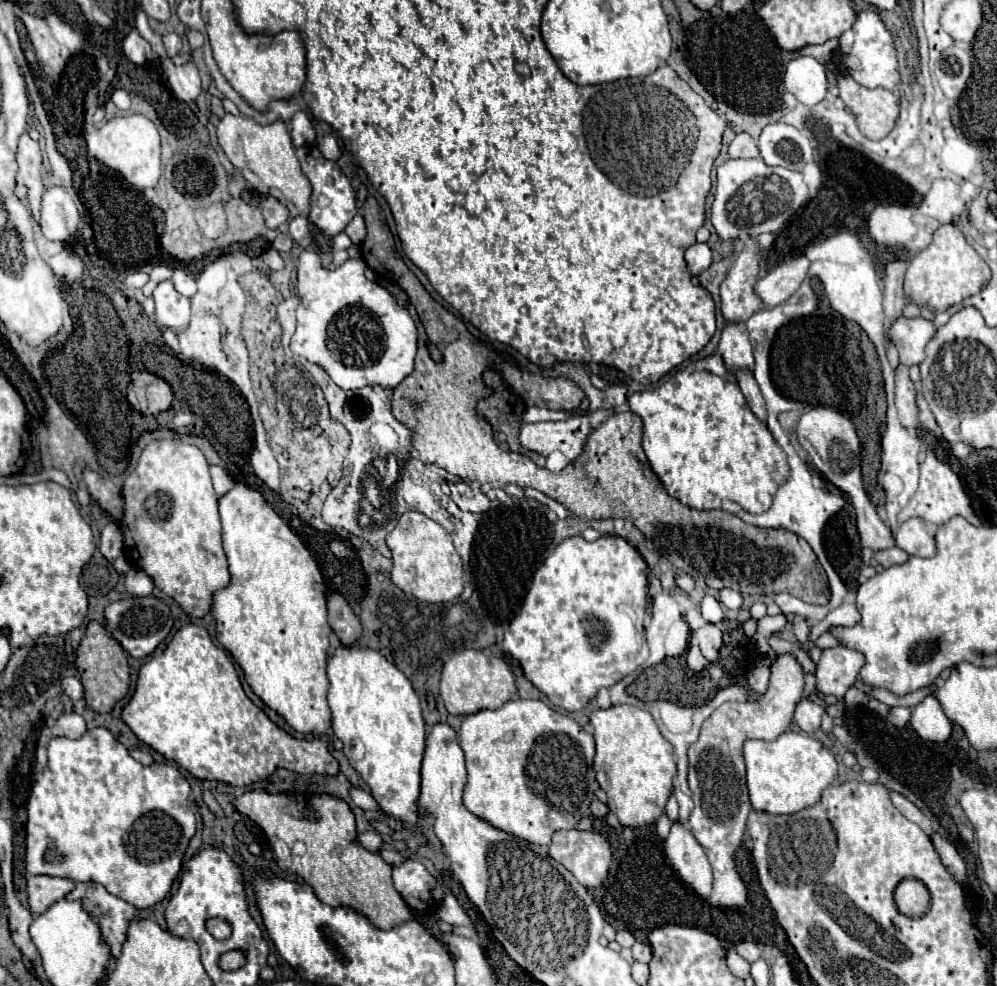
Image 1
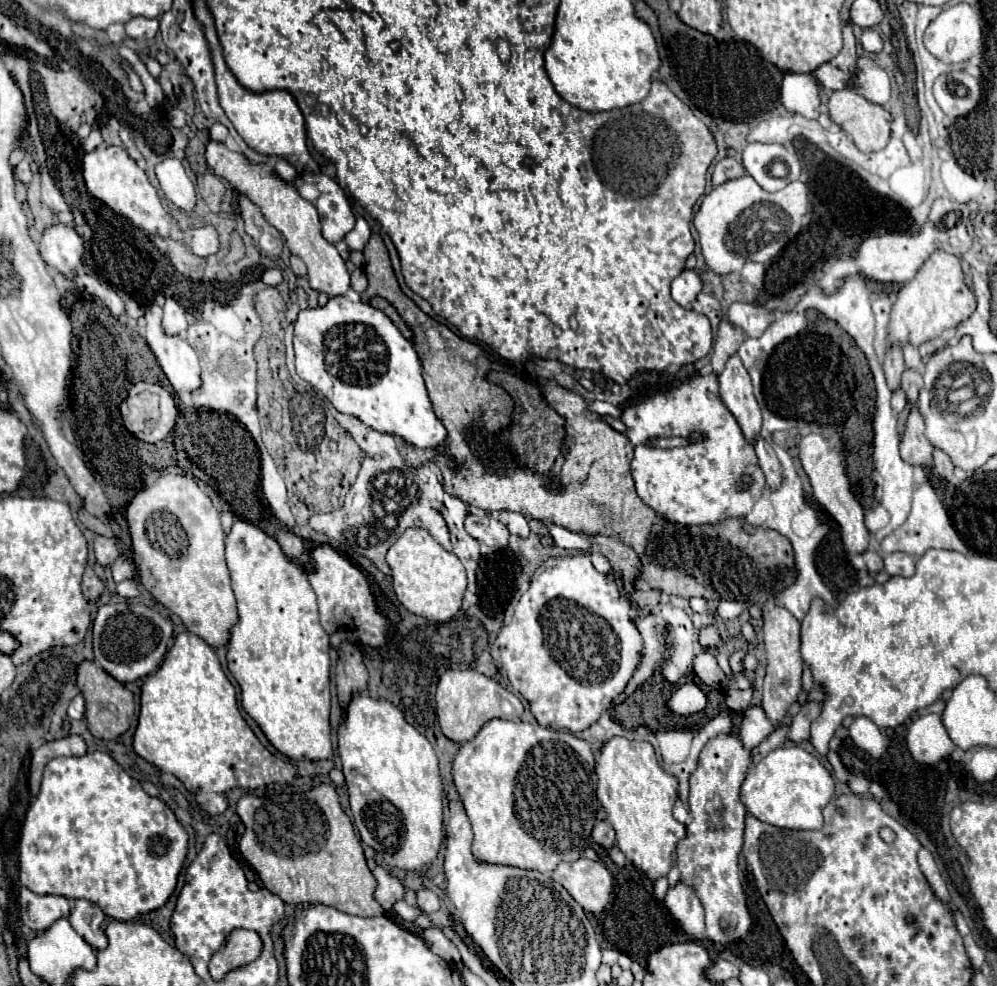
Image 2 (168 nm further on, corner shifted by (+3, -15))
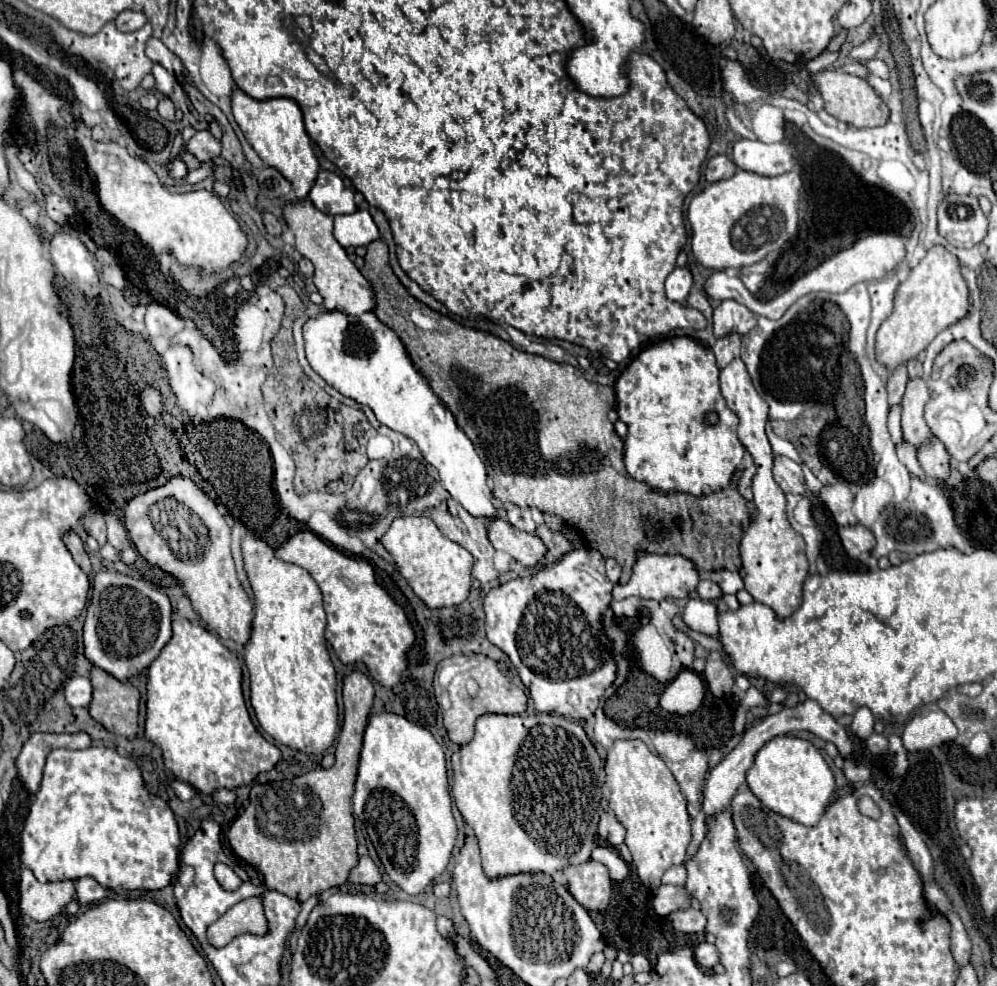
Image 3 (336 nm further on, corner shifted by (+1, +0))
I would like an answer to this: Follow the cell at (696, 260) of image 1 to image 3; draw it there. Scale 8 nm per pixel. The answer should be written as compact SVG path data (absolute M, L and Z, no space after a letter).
M676 267L666 279L666 297L678 303L684 303L690 293L692 283L694 283L692 273L686 267Z

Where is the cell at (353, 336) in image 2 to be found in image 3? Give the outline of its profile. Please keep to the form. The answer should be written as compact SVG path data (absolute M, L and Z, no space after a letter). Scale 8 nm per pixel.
M324 309L316 317L308 317L302 331L304 331L304 343L306 343L304 345L306 359L308 359L310 367L330 387L334 387L344 397L350 397L356 403L370 407L382 425L416 441L424 459L440 471L444 489L468 513L472 513L476 517L486 517L486 519L496 517L496 505L492 503L492 491L486 483L486 467L484 467L482 459L474 451L472 441L456 425L454 415L438 401L436 393L430 389L430 385L426 383L422 373L414 367L414 363L406 351L406 345L402 343L402 339L398 337L398 333L394 329L390 329L386 323L382 323L376 317L376 313L372 313L372 311L364 311L362 315L344 315L340 309L332 309L332 311Z

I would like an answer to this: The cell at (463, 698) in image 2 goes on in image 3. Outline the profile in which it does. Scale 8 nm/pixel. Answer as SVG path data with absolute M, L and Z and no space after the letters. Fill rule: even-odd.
M452 655L438 663L434 675L434 691L436 701L444 717L444 727L448 731L450 741L464 745L474 737L474 721L484 713L524 713L528 697L524 691L514 685L510 679L502 675L498 665L486 655ZM474 681L478 685L476 695L470 695L466 685Z

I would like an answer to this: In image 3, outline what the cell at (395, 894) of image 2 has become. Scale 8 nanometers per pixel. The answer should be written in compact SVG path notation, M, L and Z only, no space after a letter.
M368 855L360 857L360 863L350 871L350 883L378 885L380 881L382 881L382 871Z

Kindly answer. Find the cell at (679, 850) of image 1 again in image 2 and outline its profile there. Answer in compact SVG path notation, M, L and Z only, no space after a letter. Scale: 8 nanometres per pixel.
M678 882L674 888L668 888L664 906L670 912L670 916L676 920L680 930L690 940L702 940L702 936L704 936L704 908L692 888L688 888L682 882Z

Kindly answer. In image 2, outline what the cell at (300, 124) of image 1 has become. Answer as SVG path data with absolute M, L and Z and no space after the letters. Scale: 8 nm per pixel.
M278 160L278 162L274 164L274 174L276 174L276 176L280 176L280 180L284 180L286 184L292 184L298 172L296 172L296 170L294 170L294 168L292 168L288 162Z

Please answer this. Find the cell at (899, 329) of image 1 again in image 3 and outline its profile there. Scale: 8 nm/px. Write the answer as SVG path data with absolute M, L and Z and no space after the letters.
M912 377L902 397L902 433L914 447L926 443L930 429L924 421L924 405L928 401L928 387L922 377Z

